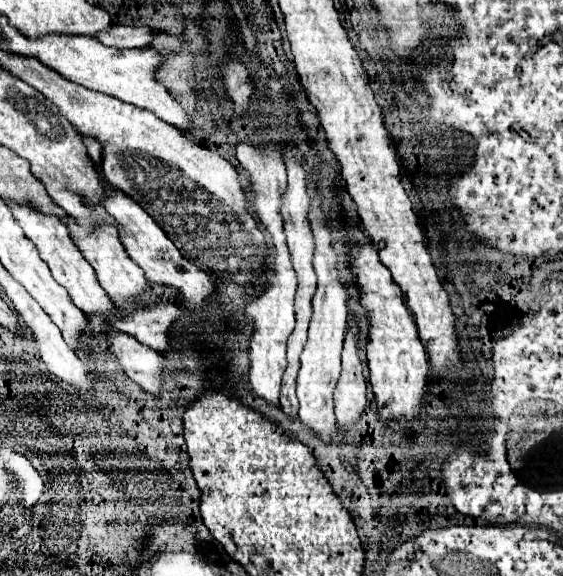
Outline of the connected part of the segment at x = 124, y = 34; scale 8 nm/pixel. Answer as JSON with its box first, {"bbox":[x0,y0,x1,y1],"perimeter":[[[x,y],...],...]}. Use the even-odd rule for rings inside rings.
{"bbox":[97,25,157,49],"perimeter":[[[113,25],[109,31],[101,31],[97,39],[105,45],[113,45],[117,49],[133,49],[133,47],[145,47],[153,41],[157,35],[151,27],[125,27],[125,25]]]}

